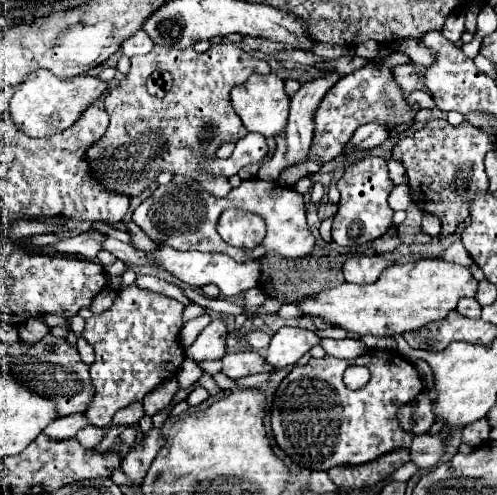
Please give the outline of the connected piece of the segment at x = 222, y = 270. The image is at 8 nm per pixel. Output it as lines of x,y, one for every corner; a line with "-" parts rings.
160,246
152,252
152,258
156,262
160,262
180,282
184,282
188,286
196,286
196,288
202,288
206,284
216,284
220,288
220,294
228,296
228,298
236,296
248,288
254,288
258,284
258,276
260,276
258,260
248,260
248,262
240,264
234,258
230,258
228,254
212,254
212,252
198,252
198,250
182,252
172,246

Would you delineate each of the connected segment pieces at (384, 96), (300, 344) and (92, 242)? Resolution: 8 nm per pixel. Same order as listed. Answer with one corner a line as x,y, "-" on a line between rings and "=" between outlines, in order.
372,64
342,76
324,96
320,108
314,116
314,144
310,148
308,158
318,158
322,162
332,160
344,148
344,144
352,138
354,130
368,122
388,122
388,128
396,128
400,122
410,120
412,108
404,102
404,92
392,82
390,68
376,68
=
282,326
270,340
270,346
266,350
266,362
270,366
284,368
296,364
298,358
302,358
312,346
316,346
320,338
314,332
294,328
294,326
=
88,230
84,234
72,236
72,238
62,238
54,244
50,244
50,248
54,248
60,254
66,254
66,256
80,256
80,258
92,260
92,258
96,258
98,250
102,250
100,232

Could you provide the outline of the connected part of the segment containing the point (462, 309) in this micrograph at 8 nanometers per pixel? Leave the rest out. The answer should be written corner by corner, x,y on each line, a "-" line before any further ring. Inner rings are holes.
460,298
458,302
458,312
466,318
480,318
480,304
476,302
476,298

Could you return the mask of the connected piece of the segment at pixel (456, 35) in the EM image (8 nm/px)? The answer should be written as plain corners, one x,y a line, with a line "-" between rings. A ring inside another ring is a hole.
452,14
452,18
448,18
448,22
444,24
444,28
442,28
444,32
442,32
442,36
444,38
448,38
450,42
458,42
460,40
460,36
464,34
464,14

